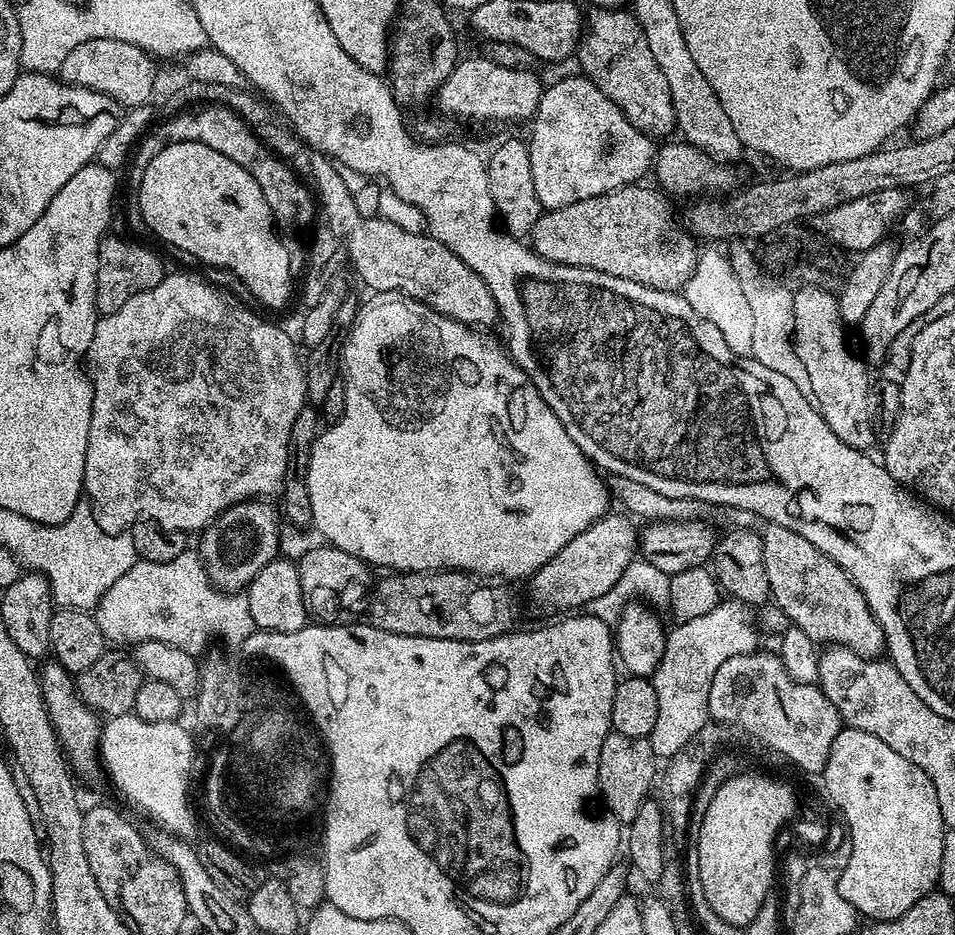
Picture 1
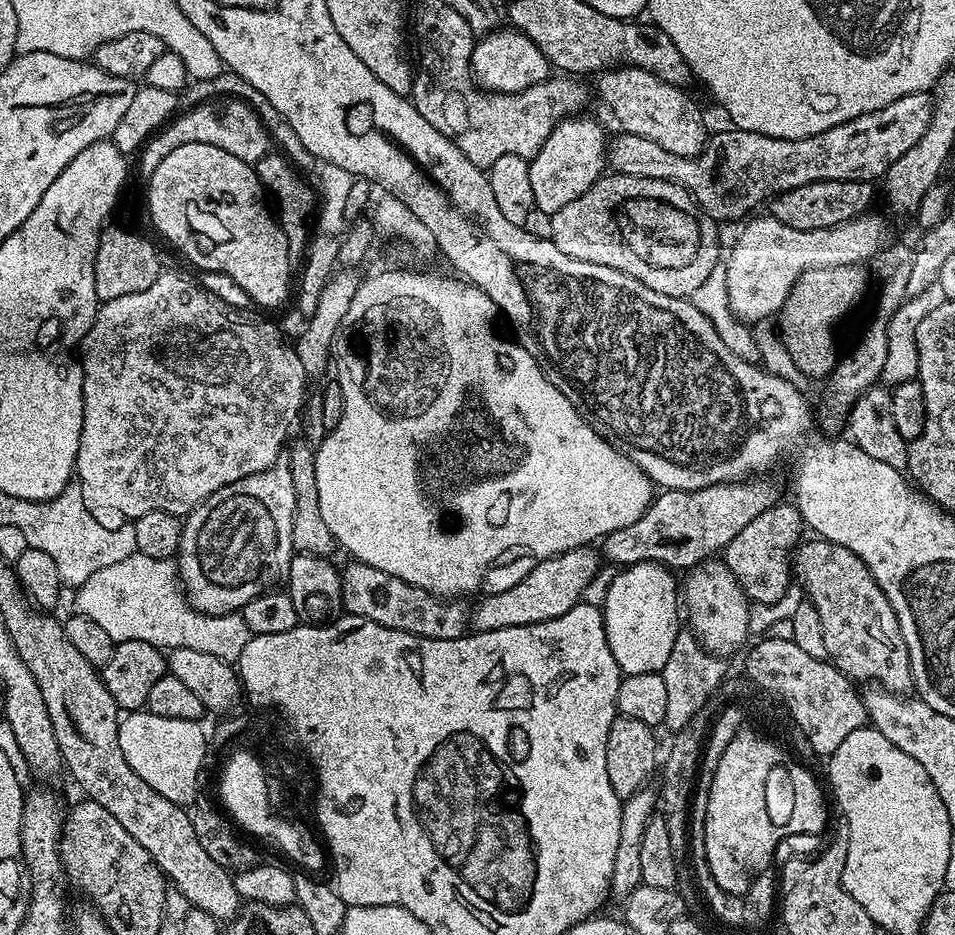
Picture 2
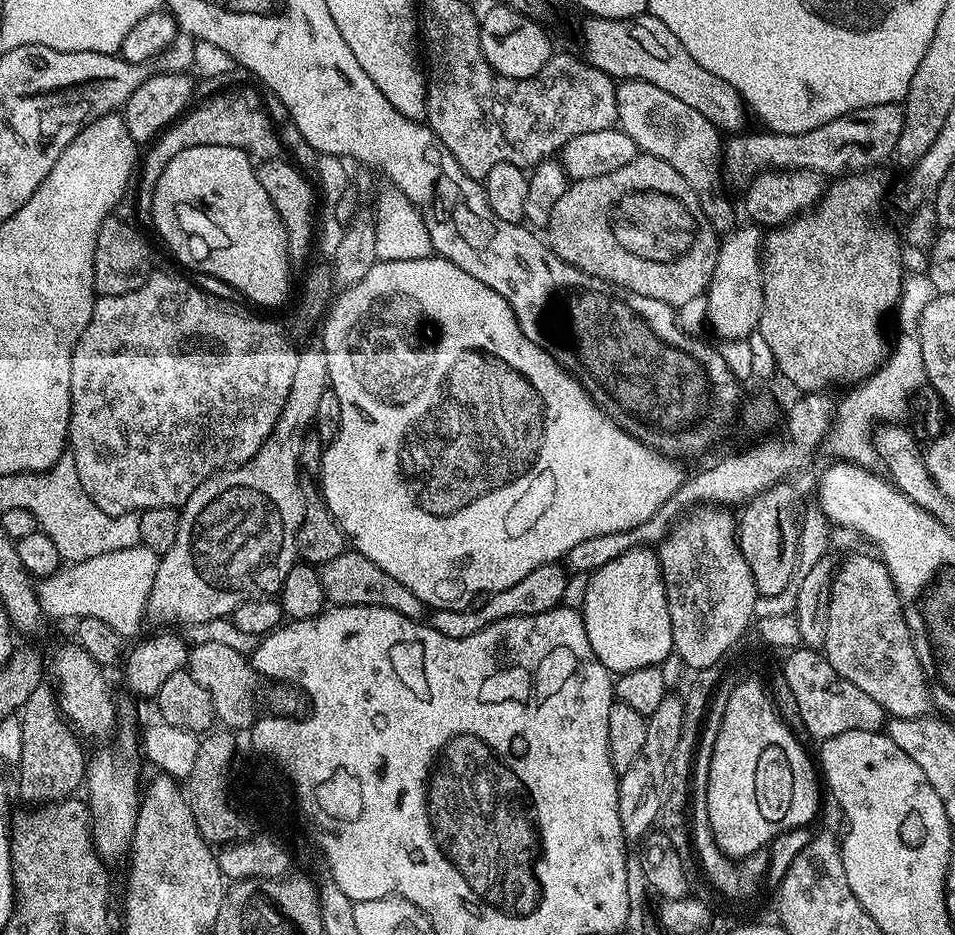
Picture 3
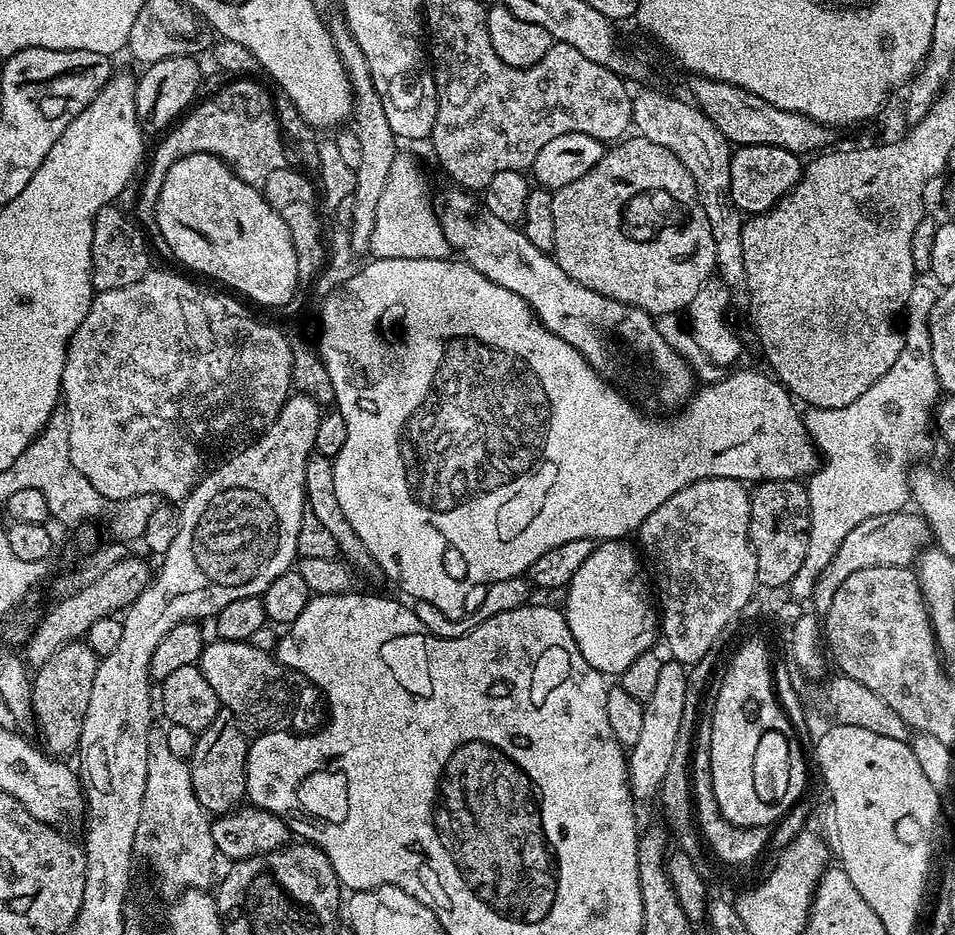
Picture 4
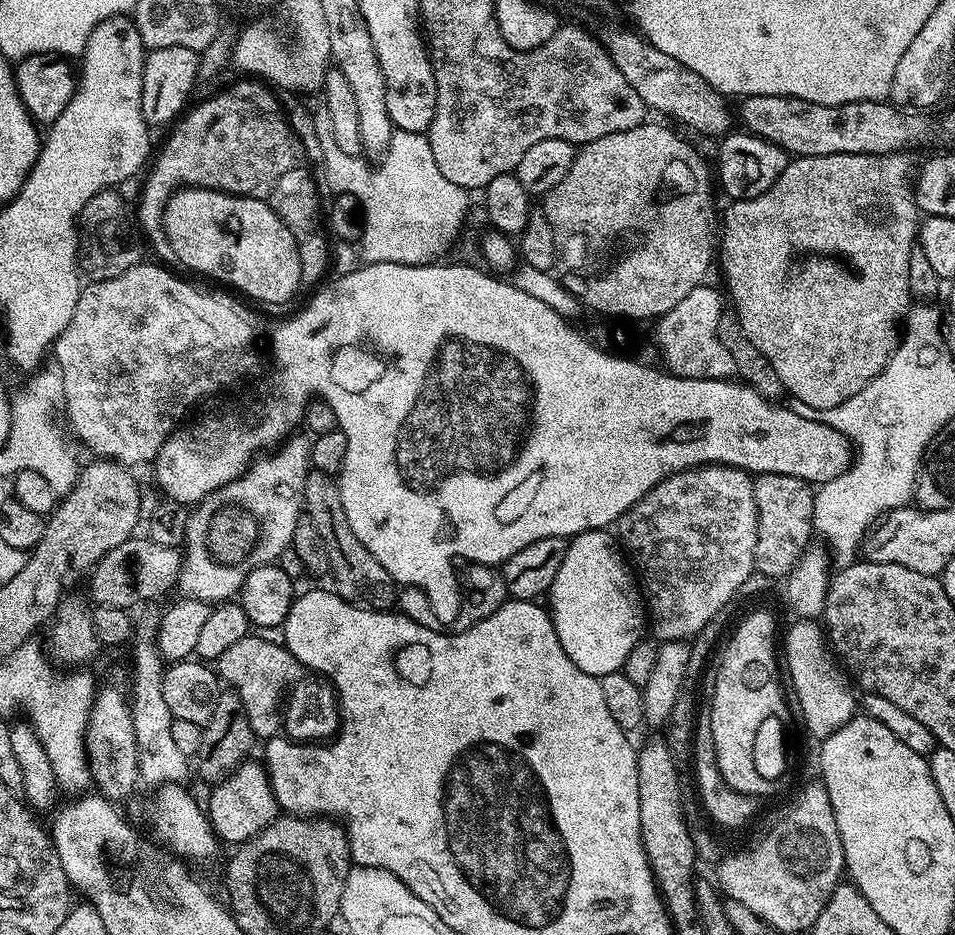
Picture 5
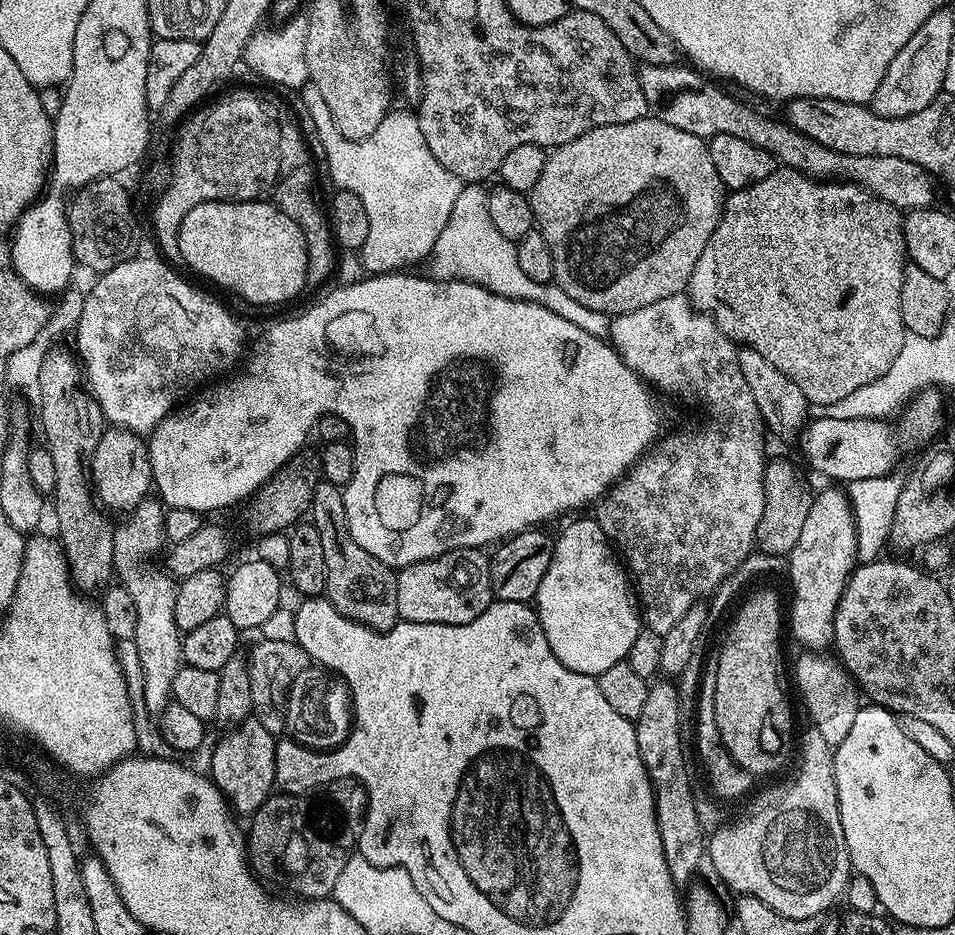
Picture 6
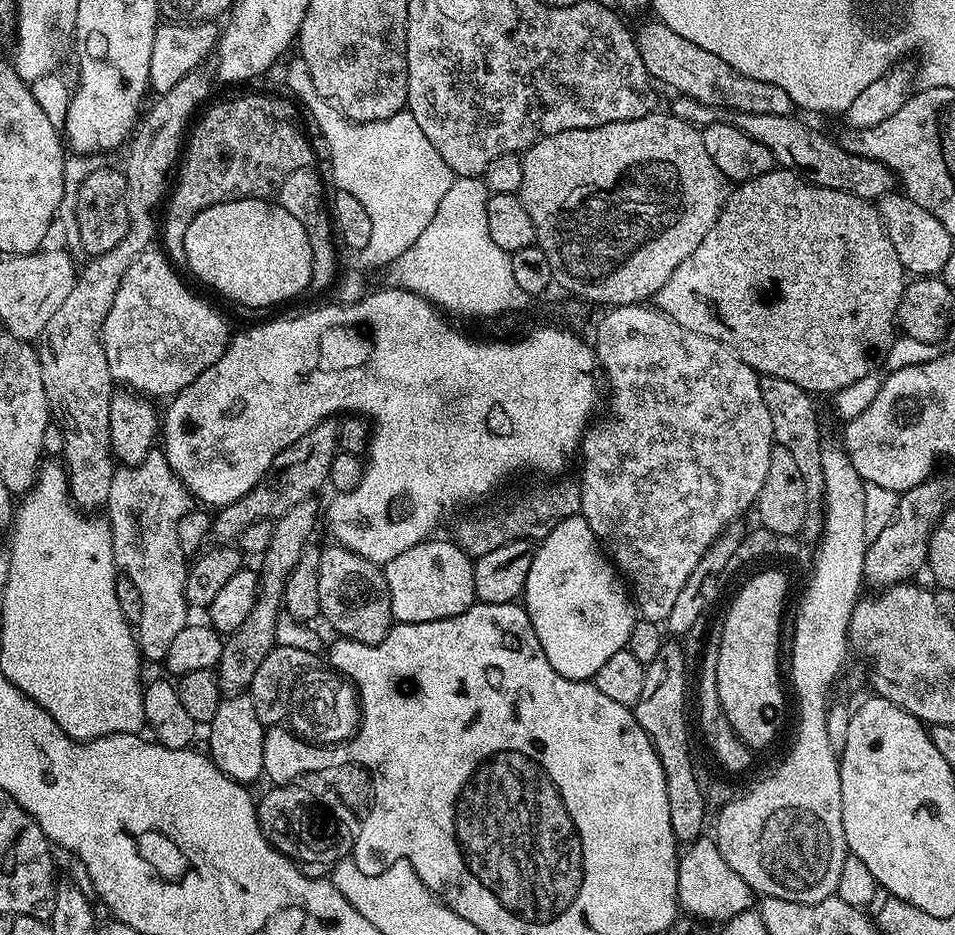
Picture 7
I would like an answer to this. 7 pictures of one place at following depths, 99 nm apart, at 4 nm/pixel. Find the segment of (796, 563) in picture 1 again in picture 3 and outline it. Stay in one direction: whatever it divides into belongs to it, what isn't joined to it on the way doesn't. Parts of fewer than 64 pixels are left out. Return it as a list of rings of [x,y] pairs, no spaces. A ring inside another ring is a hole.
[[[875,555],[872,556],[852,556],[845,562],[844,568],[837,567],[835,569],[832,577],[832,597],[830,598],[830,606],[826,617],[826,642],[822,649],[823,655],[828,657],[830,666],[834,666],[834,670],[838,670],[838,674],[842,674],[842,678],[854,682],[854,686],[858,686],[858,690],[866,690],[866,694],[870,694],[870,698],[874,698],[874,702],[878,702],[878,706],[882,706],[889,717],[918,718],[919,716],[927,716],[933,707],[932,694],[928,686],[928,679],[924,677],[922,662],[918,662],[918,654],[914,650],[912,635],[904,617],[904,608],[900,605],[900,599],[896,593],[894,582],[888,573],[887,566],[884,565],[883,560]]]

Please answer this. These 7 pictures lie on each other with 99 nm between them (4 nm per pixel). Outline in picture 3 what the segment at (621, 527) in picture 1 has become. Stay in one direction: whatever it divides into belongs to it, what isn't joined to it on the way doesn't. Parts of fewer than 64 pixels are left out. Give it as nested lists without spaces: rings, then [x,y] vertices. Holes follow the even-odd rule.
[[[559,563],[543,564],[538,566],[538,570],[530,570],[530,574],[526,574],[526,578],[522,578],[522,582],[514,582],[514,586],[510,586],[506,590],[491,593],[485,599],[488,601],[481,608],[473,607],[471,610],[442,608],[431,613],[430,623],[433,628],[450,638],[466,638],[470,634],[482,630],[486,625],[493,624],[495,620],[511,616],[525,616],[526,614],[542,614],[546,610],[561,607],[565,603],[564,591],[568,588],[567,578],[569,579],[565,569]]]

